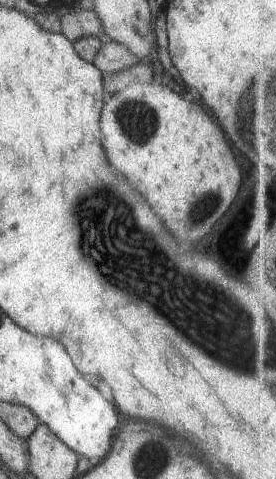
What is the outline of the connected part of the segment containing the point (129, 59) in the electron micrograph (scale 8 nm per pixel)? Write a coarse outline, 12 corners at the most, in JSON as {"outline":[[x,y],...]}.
{"outline":[[103,39],[93,55],[101,72],[122,72],[139,63],[119,43]]}

